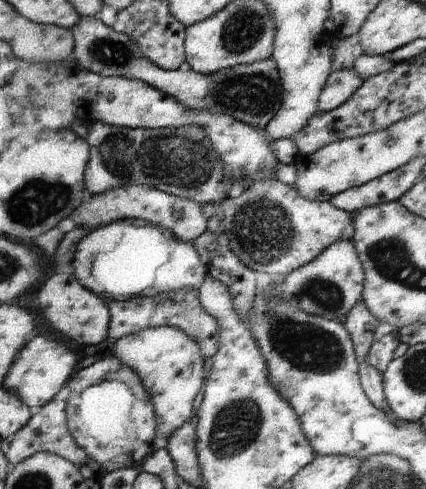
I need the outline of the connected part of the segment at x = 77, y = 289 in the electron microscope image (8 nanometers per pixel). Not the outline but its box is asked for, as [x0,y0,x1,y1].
[37,274,110,347]

